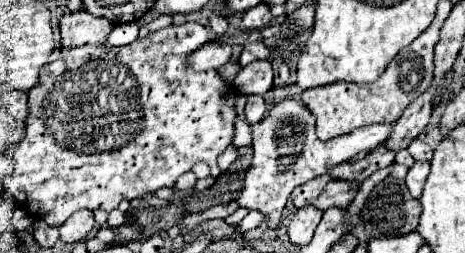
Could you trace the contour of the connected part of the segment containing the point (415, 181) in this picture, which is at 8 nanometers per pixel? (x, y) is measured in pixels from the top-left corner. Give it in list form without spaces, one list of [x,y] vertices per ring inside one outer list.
[[[415,162],[415,166],[409,170],[407,174],[407,188],[411,192],[413,198],[421,198],[421,192],[423,192],[423,186],[425,186],[425,180],[427,180],[427,174],[429,174],[429,164],[427,162]]]

